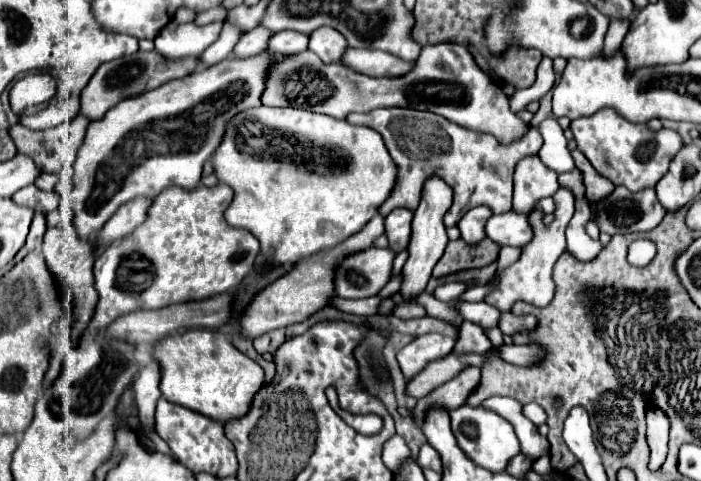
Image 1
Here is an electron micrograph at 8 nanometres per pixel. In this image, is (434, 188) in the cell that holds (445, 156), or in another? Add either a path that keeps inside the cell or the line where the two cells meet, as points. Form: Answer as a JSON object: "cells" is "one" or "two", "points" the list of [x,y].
{"cells":"two","points":[[416,209],[420,204],[421,190],[426,179],[431,174],[436,174],[439,178],[443,178],[453,189],[453,203],[445,214]]}

